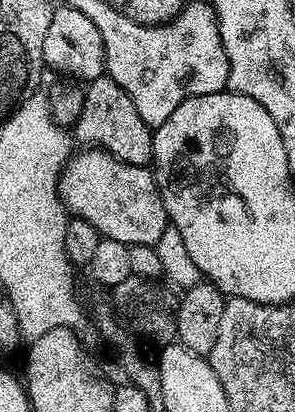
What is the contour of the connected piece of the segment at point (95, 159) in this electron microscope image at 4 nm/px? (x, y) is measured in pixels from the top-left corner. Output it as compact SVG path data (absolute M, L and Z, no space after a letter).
M84 148L81 152L73 153L60 176L60 196L65 206L75 217L90 220L94 228L104 238L120 241L126 246L144 245L155 247L161 239L162 232L169 226L166 204L162 204L160 189L156 183L156 175L148 166L135 166L118 160L113 154L99 148Z

